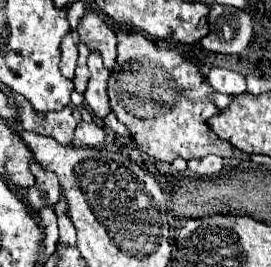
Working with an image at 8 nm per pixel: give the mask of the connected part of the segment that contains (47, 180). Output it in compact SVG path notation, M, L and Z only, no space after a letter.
M31 162L31 172L35 174L35 186L27 189L25 200L33 210L41 210L45 206L55 206L61 196L59 180L53 172L45 172L37 162Z

